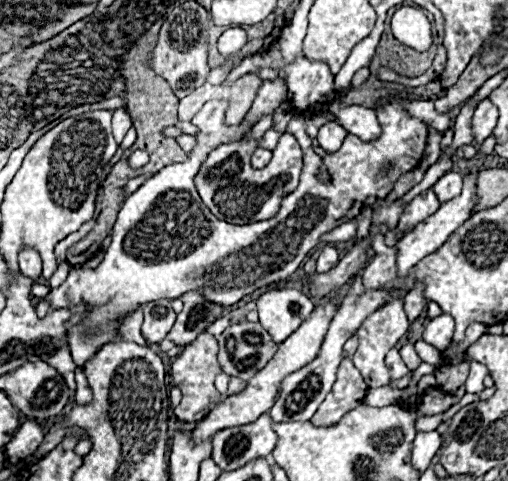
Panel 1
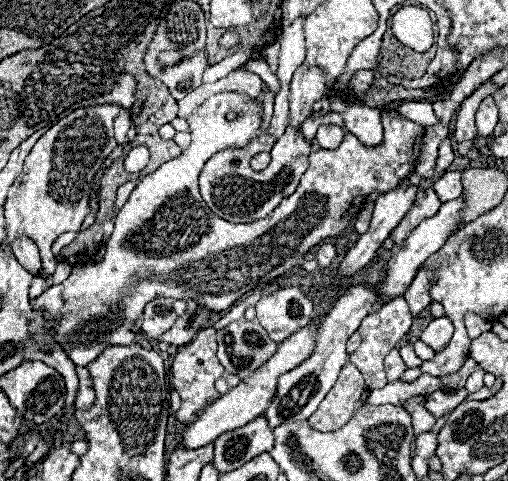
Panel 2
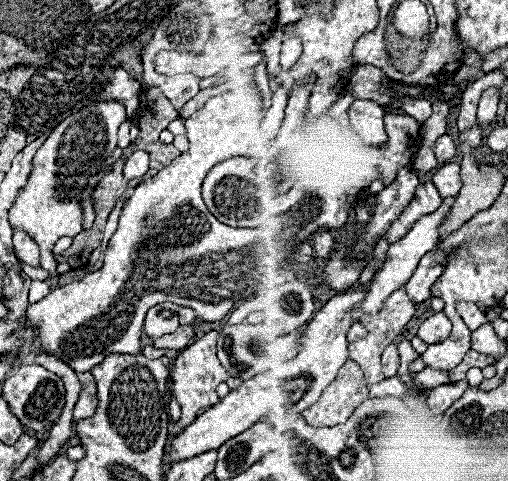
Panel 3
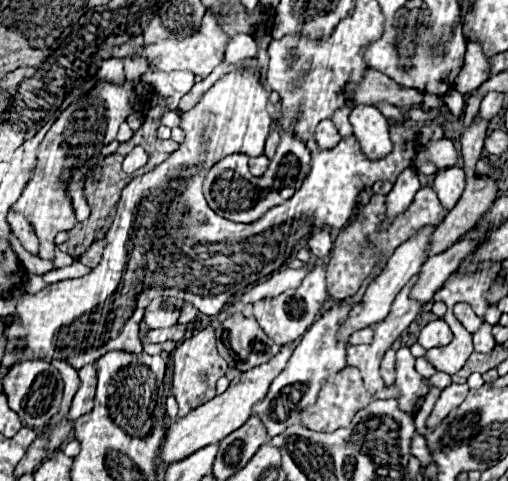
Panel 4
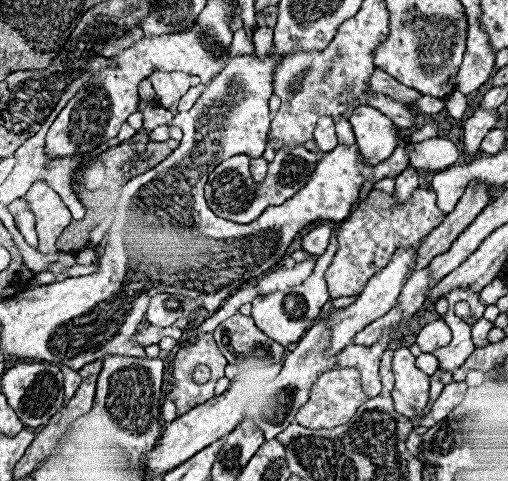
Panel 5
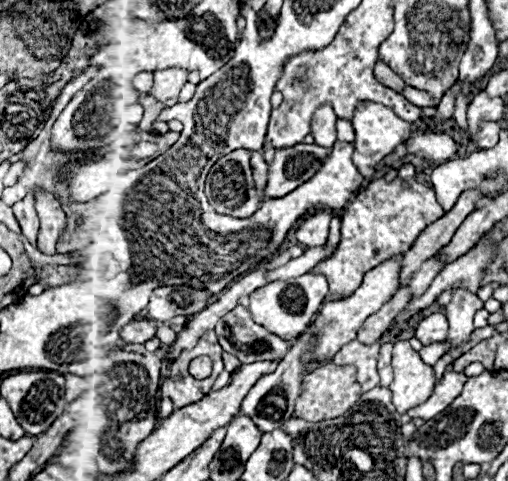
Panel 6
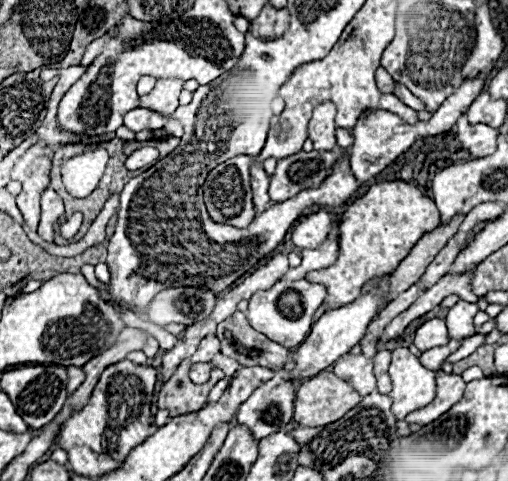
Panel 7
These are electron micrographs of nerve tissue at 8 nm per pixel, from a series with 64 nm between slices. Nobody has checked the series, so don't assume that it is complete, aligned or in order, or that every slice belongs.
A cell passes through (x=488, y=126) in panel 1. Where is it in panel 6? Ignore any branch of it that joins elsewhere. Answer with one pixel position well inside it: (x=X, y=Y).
(x=501, y=84)

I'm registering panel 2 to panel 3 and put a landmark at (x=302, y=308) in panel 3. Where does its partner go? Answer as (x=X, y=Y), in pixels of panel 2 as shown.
(x=303, y=314)

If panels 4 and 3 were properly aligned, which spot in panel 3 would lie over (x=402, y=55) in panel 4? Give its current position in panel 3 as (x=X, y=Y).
(x=401, y=49)

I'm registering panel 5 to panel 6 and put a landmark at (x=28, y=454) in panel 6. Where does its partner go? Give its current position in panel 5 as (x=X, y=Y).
(x=28, y=448)

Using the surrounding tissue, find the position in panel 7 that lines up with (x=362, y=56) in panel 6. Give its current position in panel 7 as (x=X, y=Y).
(x=362, y=62)

